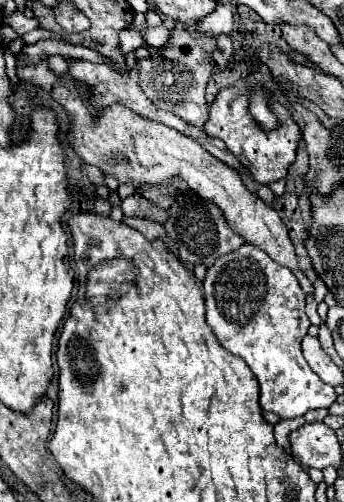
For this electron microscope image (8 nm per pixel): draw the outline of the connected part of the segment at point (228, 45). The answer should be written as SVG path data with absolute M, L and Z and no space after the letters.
M221 36L215 44L215 64L217 64L217 70L223 70L231 58L231 52L233 52L233 42L229 36Z

